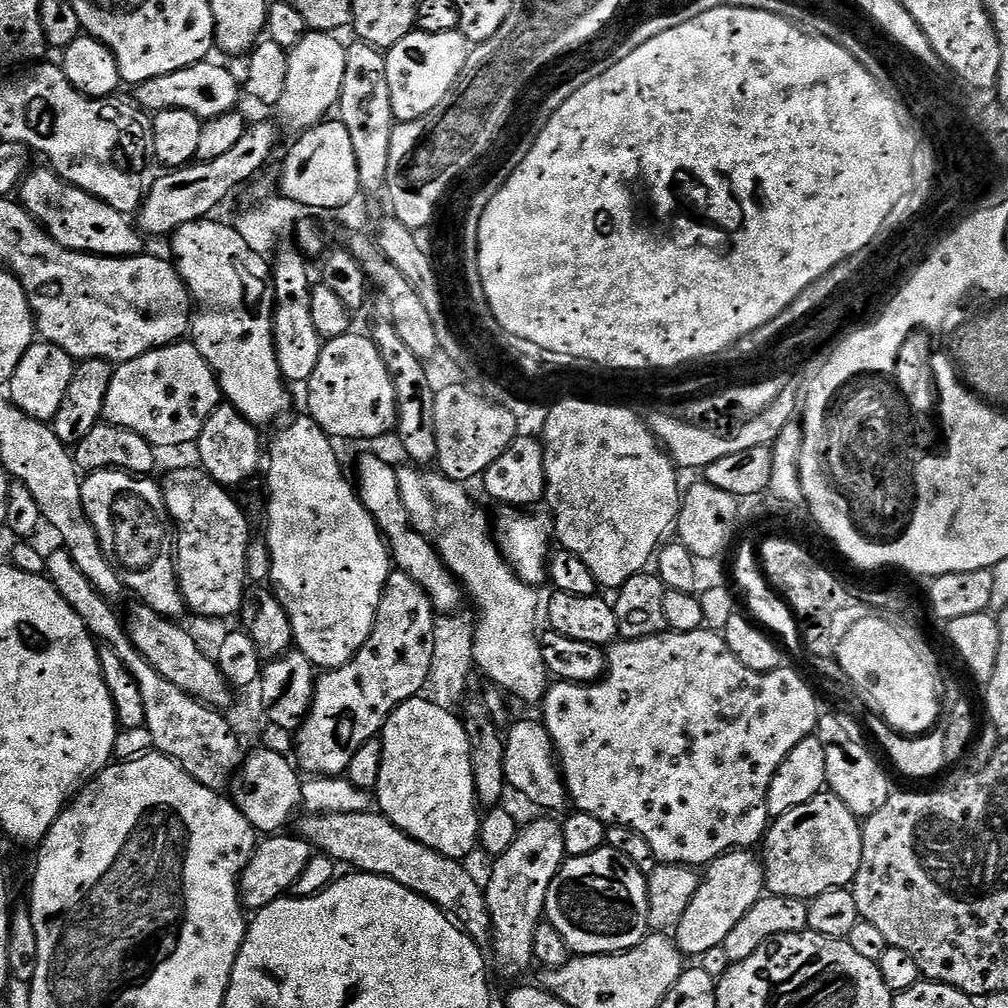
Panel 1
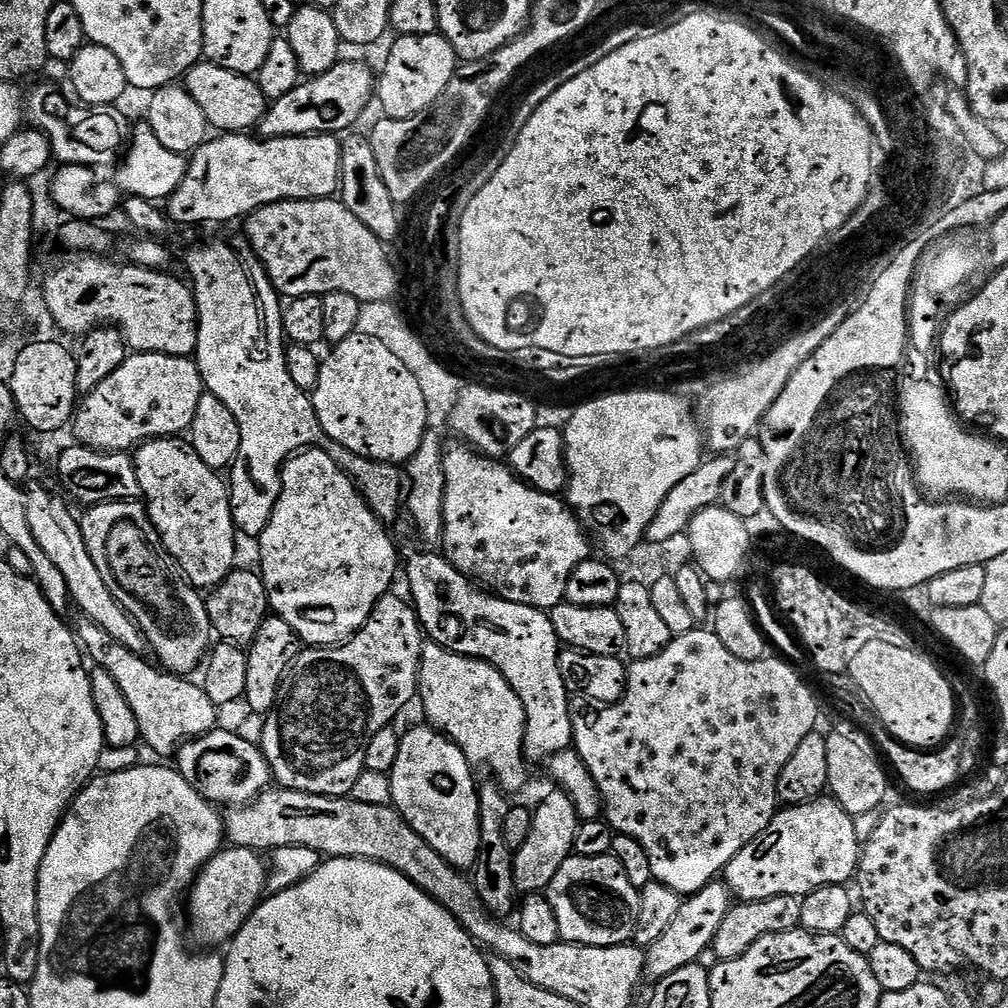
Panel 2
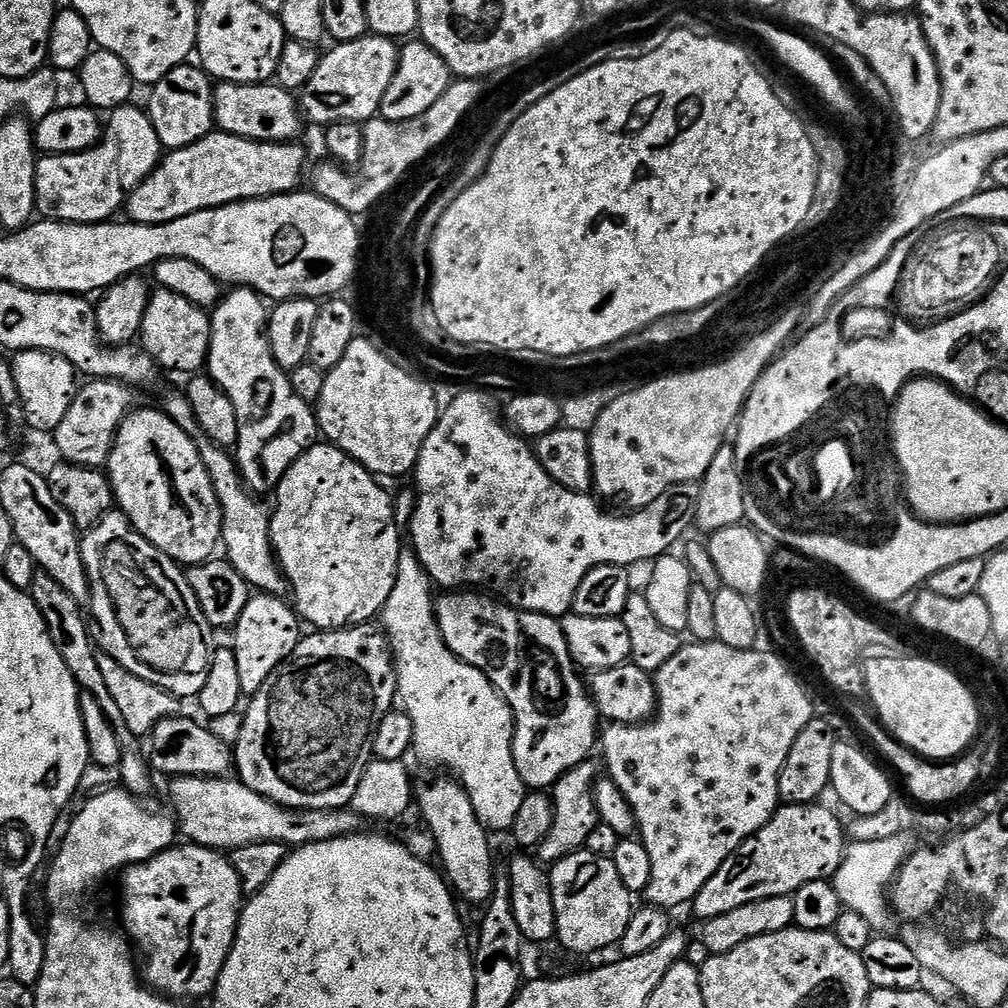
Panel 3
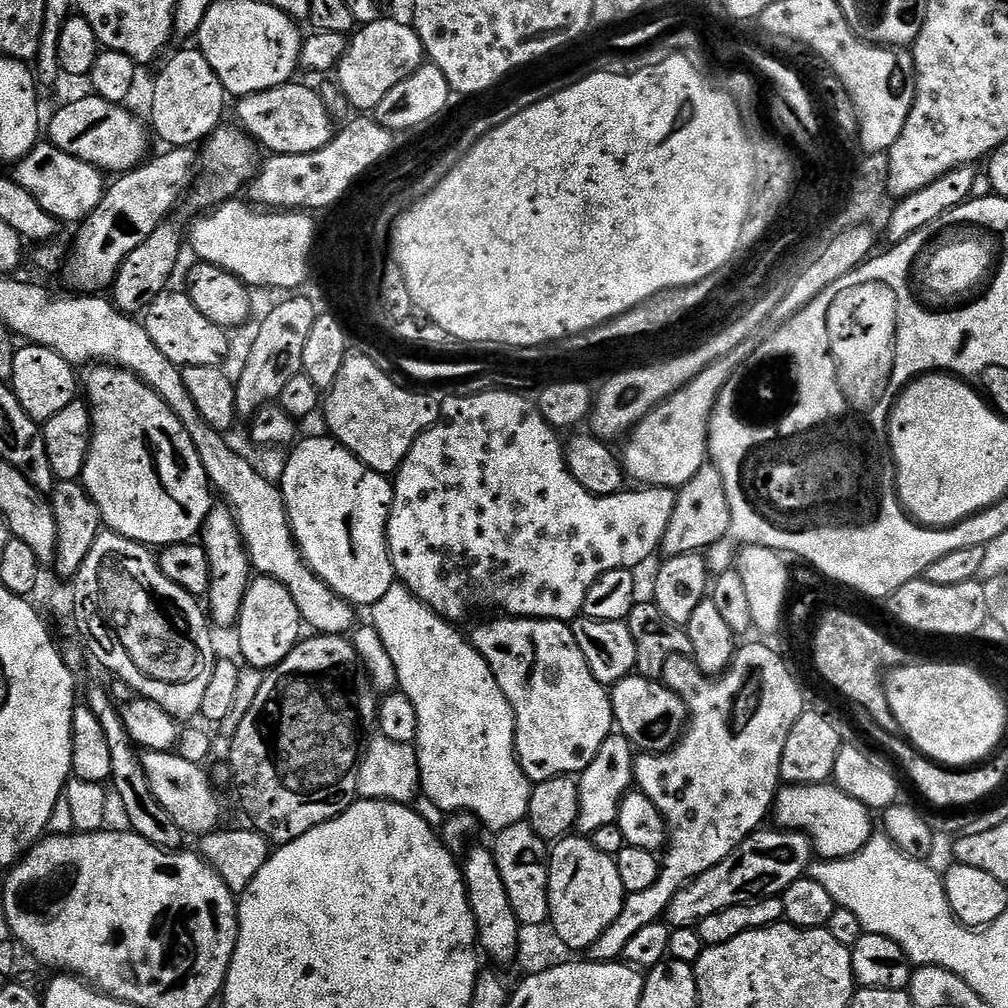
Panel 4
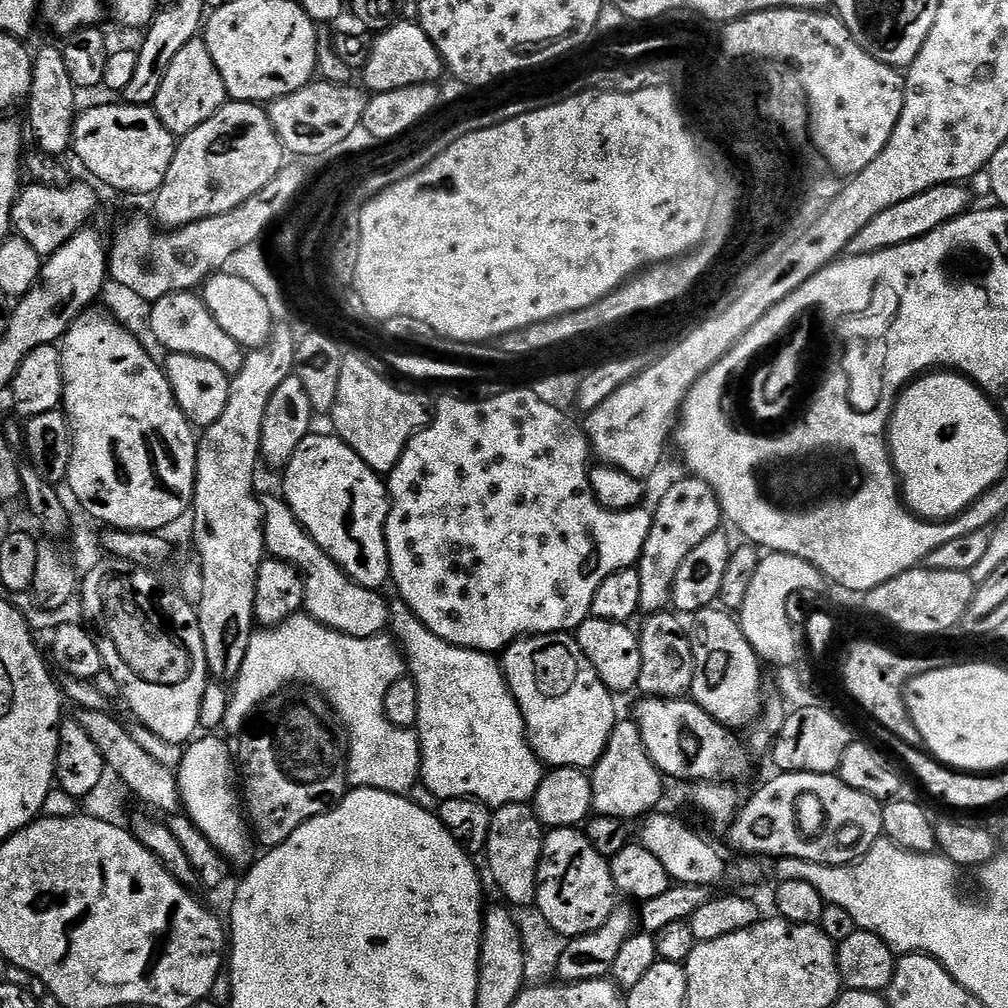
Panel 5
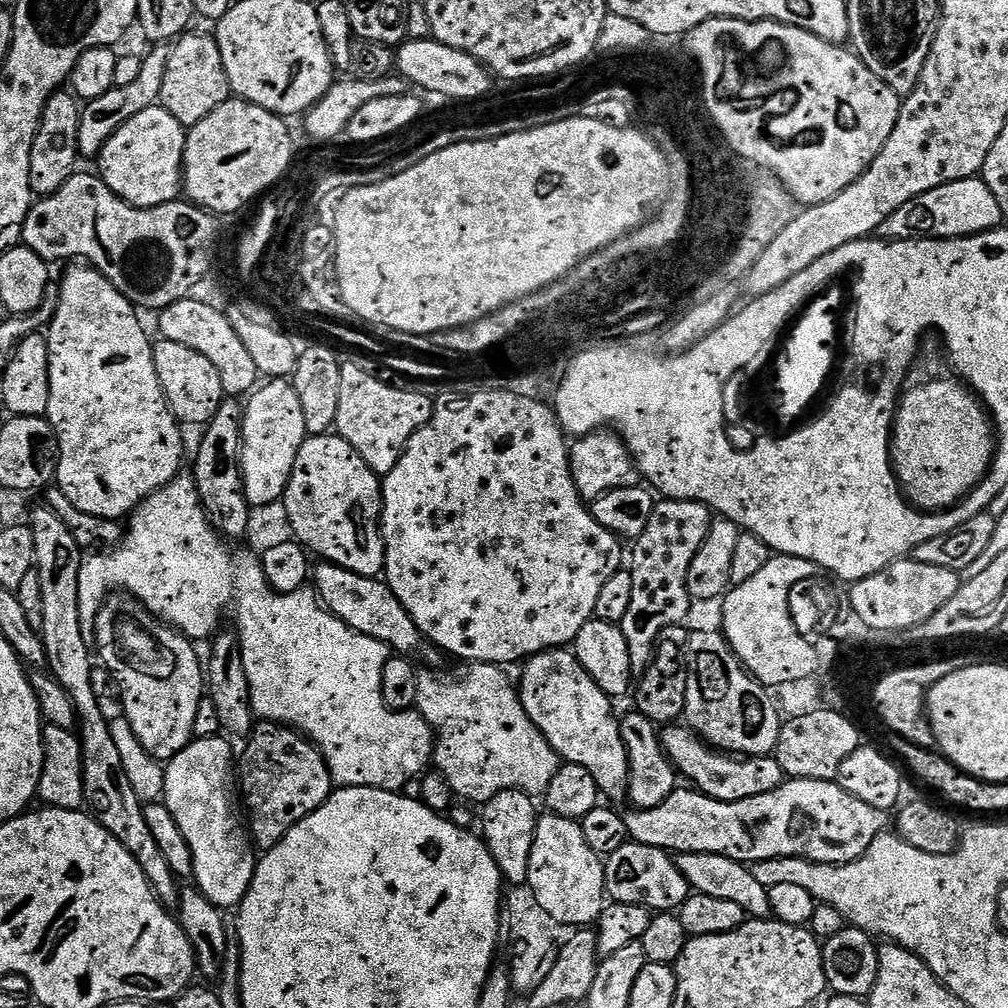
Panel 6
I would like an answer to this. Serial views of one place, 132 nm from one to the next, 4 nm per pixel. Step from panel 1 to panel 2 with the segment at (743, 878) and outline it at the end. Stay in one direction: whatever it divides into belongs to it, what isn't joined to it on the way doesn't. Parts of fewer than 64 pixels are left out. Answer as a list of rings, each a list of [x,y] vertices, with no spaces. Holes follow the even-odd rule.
[[[713,882],[698,890],[692,896],[687,897],[681,903],[674,922],[670,922],[666,934],[658,938],[646,949],[644,957],[644,971],[649,981],[655,982],[666,978],[666,974],[674,974],[674,970],[682,970],[682,966],[697,963],[702,954],[712,946],[714,934],[718,934],[718,926],[722,926],[722,918],[732,908],[734,897],[729,891],[727,883]]]

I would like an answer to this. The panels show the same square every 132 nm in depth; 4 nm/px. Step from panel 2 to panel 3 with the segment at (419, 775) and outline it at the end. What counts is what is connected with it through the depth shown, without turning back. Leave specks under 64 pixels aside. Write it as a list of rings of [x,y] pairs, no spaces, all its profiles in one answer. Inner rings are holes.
[[[432,774],[429,780],[415,785],[414,800],[420,804],[424,824],[430,835],[436,839],[440,851],[440,864],[453,893],[468,904],[487,905],[492,899],[497,873],[492,872],[492,848],[488,845],[490,833],[474,814],[474,806],[459,780],[448,774]]]

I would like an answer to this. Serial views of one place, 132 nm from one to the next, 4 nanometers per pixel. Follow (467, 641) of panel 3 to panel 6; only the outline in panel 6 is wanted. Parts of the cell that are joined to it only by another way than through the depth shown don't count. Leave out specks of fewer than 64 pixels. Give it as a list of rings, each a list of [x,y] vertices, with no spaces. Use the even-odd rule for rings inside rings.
[[[567,647],[550,648],[547,652],[530,656],[523,661],[522,668],[524,673],[520,676],[520,684],[518,680],[520,701],[526,714],[530,714],[534,726],[538,726],[538,730],[546,738],[546,742],[550,742],[550,746],[559,754],[563,763],[586,766],[586,770],[590,770],[594,782],[598,782],[601,793],[607,799],[609,796],[612,800],[623,801],[628,794],[628,755],[623,750],[620,720],[612,713],[613,697],[605,694],[598,682],[594,682],[594,678],[586,674],[575,651]]]

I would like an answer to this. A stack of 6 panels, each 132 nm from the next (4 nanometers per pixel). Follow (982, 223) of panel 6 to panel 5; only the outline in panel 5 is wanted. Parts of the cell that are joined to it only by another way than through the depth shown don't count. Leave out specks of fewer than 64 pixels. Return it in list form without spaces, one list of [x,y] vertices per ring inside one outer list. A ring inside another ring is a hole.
[[[963,183],[934,186],[922,194],[914,194],[914,198],[906,198],[906,202],[898,202],[898,206],[890,206],[890,210],[882,210],[878,218],[872,219],[868,225],[858,230],[848,244],[847,255],[865,256],[905,244],[911,240],[922,238],[934,230],[943,229],[946,222],[965,215],[968,208],[968,192]]]

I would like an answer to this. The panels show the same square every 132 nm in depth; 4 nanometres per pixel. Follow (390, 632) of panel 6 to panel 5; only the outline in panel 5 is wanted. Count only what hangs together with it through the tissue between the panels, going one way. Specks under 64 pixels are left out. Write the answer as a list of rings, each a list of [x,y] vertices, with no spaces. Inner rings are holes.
[[[279,495],[264,496],[264,546],[267,555],[274,560],[292,564],[304,579],[303,611],[313,616],[320,624],[325,624],[336,632],[354,638],[370,638],[381,635],[390,624],[390,604],[380,597],[374,588],[363,588],[351,580],[341,568],[313,542],[310,534],[294,518],[290,506]]]

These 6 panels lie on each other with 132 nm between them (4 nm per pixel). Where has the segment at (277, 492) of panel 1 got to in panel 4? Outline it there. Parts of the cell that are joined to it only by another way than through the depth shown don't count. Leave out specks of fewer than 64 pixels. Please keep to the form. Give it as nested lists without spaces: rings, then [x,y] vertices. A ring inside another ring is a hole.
[[[323,435],[304,441],[301,439],[291,449],[293,452],[284,464],[278,487],[284,495],[292,536],[310,570],[346,603],[371,606],[382,598],[382,594],[386,594],[386,590],[390,590],[392,584],[397,583],[396,571],[388,556],[388,512],[392,509],[392,484],[389,477],[367,468],[331,435]]]

